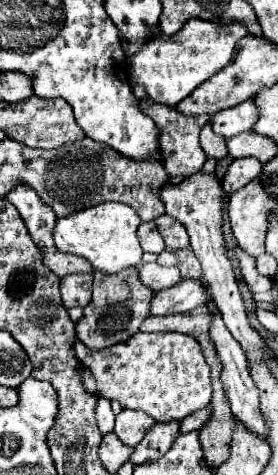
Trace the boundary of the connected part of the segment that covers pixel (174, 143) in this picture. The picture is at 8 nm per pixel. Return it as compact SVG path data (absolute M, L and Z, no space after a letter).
M149 97L143 99L139 103L139 107L143 113L147 113L147 117L151 117L155 121L155 125L159 129L159 153L161 153L161 163L163 163L167 175L169 177L191 177L193 173L201 171L207 157L205 157L203 147L199 145L199 131L209 121L209 117L207 115L203 115L203 117L181 115L167 105L155 105L155 101L151 101Z

